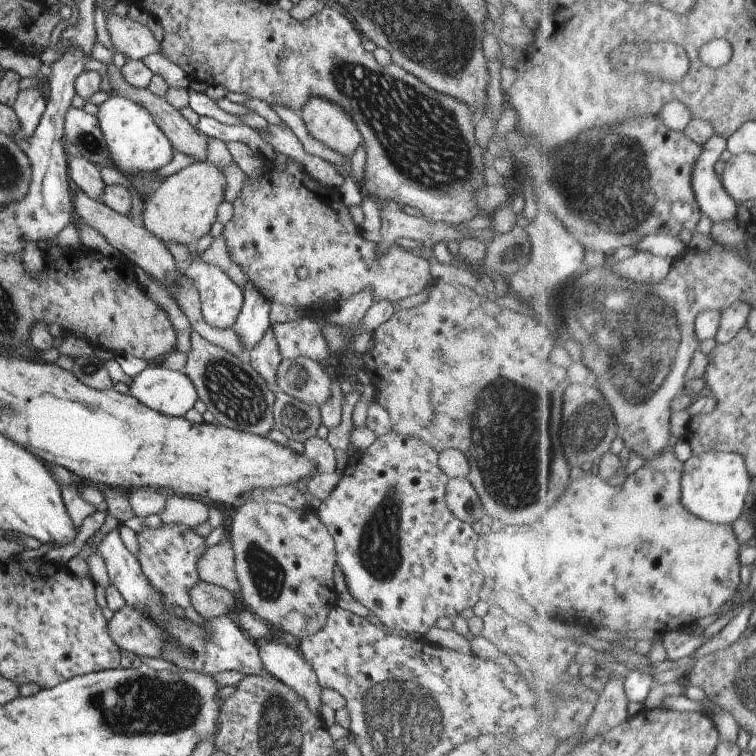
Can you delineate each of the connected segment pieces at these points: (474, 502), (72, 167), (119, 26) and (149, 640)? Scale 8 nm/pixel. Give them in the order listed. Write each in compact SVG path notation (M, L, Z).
M465 477L448 478L444 502L456 518L469 525L476 523L484 515L473 486Z
M67 157L67 174L74 190L82 191L89 198L101 201L105 184L95 166L82 157Z
M109 14L106 18L107 34L112 51L123 54L127 60L139 60L149 54L161 51L161 42L154 39L145 25L129 20L129 18Z
M123 606L106 621L107 634L115 646L143 658L161 656L163 632L143 612Z

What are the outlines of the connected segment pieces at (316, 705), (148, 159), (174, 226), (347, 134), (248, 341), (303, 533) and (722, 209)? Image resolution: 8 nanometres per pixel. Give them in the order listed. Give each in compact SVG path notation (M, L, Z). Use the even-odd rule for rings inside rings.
M266 638L257 649L259 660L267 675L273 676L284 686L293 690L299 698L307 702L307 708L315 712L321 718L320 690L315 672L307 664L307 660L301 656L293 645L282 641L270 641Z
M111 95L98 107L95 118L107 144L109 162L113 164L113 169L117 168L118 173L154 172L171 161L174 150L167 136L159 130L151 114L143 106L139 106L139 102Z
M193 162L163 179L145 198L140 223L145 230L155 234L163 245L176 242L190 247L196 244L201 236L209 233L211 226L217 222L216 212L218 205L223 202L223 188L223 168L218 168L210 162Z
M309 98L298 114L312 138L347 159L362 144L361 134L353 126L351 118L333 106L333 102Z
M248 278L241 289L242 306L232 330L237 334L243 350L244 357L249 350L259 342L259 338L271 326L269 324L269 310L271 304L255 289L255 284Z
M262 500L235 505L229 524L229 542L234 558L234 572L241 598L259 620L299 640L323 628L327 614L336 607L332 576L336 567L334 543L315 511L288 508L280 503Z
M717 133L703 146L703 154L695 164L694 192L703 215L713 223L729 222L737 216L736 201L715 172L715 164L728 146L728 139Z

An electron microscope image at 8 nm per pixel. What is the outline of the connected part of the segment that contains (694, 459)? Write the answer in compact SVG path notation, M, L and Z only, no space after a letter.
M712 451L710 454L692 455L684 462L682 477L682 505L694 516L717 525L737 521L743 516L745 498L753 489L754 476L750 474L746 459L741 454L726 451Z

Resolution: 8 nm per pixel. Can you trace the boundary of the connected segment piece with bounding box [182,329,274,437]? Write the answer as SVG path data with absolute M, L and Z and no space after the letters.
M192 329L189 339L187 363L182 372L195 386L197 399L215 417L215 423L232 430L266 437L274 427L272 414L274 391L268 387L267 382L251 368L245 358L227 354L225 350L203 340Z

